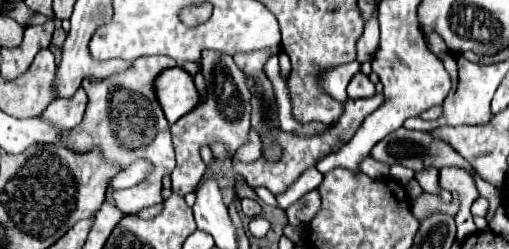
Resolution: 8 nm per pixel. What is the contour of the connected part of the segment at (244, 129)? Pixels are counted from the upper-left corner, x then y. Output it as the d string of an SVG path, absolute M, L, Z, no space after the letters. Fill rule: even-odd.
M203 50L203 76L207 80L207 100L201 102L195 110L179 118L171 126L173 134L173 146L177 154L177 168L171 174L173 188L179 194L193 192L201 176L205 174L205 164L197 162L199 146L201 144L213 144L213 142L223 142L229 146L231 152L235 152L249 134L251 126L251 90L247 90L247 76L235 66L233 58L217 54L213 50Z

